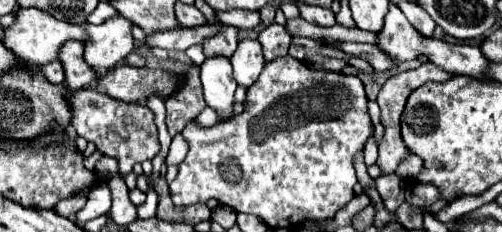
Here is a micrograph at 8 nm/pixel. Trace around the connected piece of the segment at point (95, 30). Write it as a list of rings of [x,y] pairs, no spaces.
[[[112,17],[104,21],[102,25],[86,23],[84,31],[88,33],[88,39],[84,41],[84,61],[96,71],[106,71],[106,69],[116,67],[130,51],[134,51],[134,39],[132,39],[130,27],[132,23],[124,17]]]

